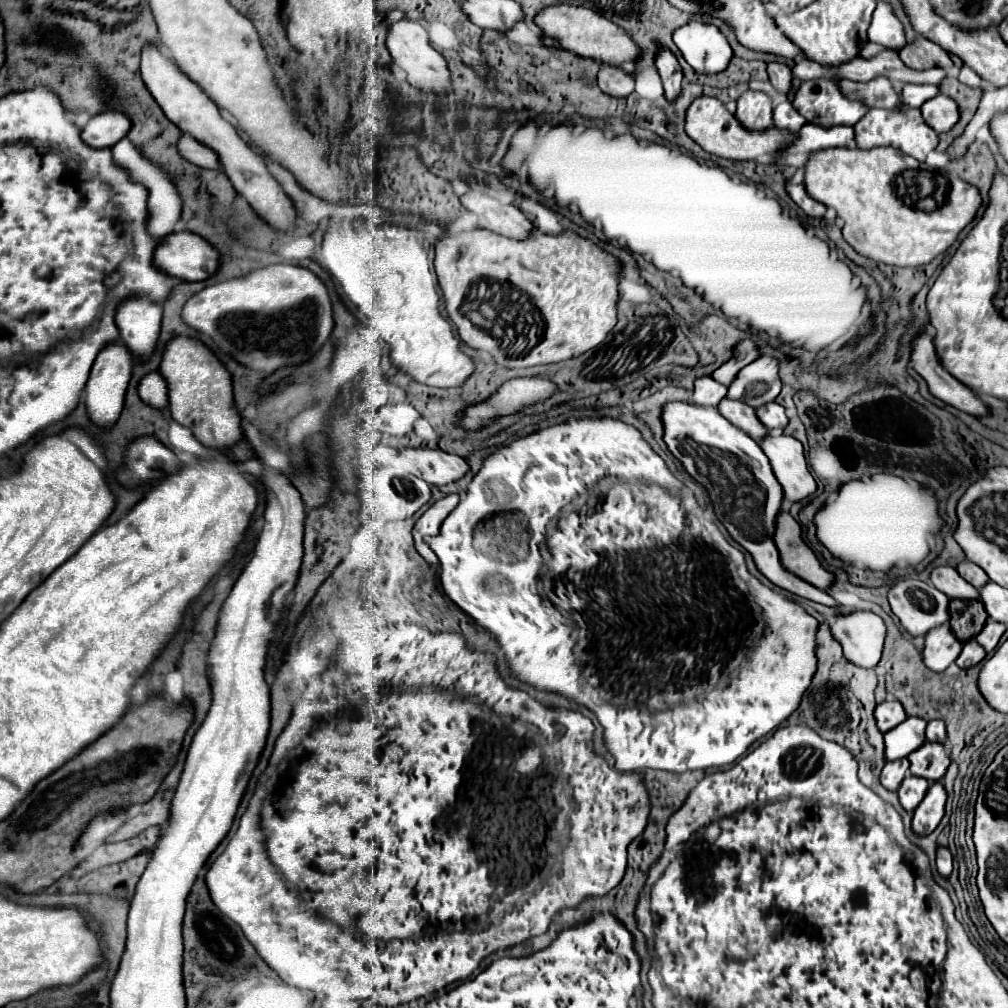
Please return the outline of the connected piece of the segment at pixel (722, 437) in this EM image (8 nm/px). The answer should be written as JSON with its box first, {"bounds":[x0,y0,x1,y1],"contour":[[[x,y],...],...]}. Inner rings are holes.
{"bounds":[662,401,838,607],"contour":[[[672,401],[670,405],[664,405],[662,421],[668,449],[684,465],[684,469],[708,489],[718,519],[754,557],[758,571],[762,571],[762,575],[780,589],[828,607],[838,607],[836,599],[832,599],[826,591],[794,577],[794,573],[784,569],[780,563],[778,549],[774,545],[774,517],[778,517],[782,509],[784,493],[760,445],[724,419],[718,409],[704,409],[694,403]]]}

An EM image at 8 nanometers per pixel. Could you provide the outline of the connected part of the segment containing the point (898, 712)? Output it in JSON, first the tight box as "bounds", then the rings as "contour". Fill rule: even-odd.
{"bounds":[876,701,906,733],"contour":[[[884,701],[876,707],[876,721],[878,721],[878,729],[882,733],[886,733],[888,729],[896,727],[898,723],[902,723],[906,719],[906,713],[902,709],[900,701]]]}

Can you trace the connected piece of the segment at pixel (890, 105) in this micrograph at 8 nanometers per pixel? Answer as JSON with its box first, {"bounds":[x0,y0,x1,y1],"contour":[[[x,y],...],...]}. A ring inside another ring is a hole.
{"bounds":[842,77,902,109],"contour":[[[876,77],[868,83],[856,83],[842,79],[842,93],[856,101],[866,101],[870,109],[902,109],[898,95],[886,77]]]}

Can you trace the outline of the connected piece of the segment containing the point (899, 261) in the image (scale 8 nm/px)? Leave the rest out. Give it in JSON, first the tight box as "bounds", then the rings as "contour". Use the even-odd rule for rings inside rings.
{"bounds":[804,147,984,267],"contour":[[[876,147],[870,151],[826,149],[812,153],[812,157],[808,159],[804,169],[804,185],[810,197],[836,209],[838,217],[842,219],[844,239],[860,255],[896,267],[918,267],[930,263],[934,257],[944,253],[958,239],[964,227],[974,221],[984,201],[974,185],[966,183],[960,177],[950,177],[950,193],[946,193],[946,201],[942,201],[938,209],[930,209],[930,213],[926,213],[924,209],[914,209],[914,205],[906,205],[906,201],[898,197],[898,189],[894,189],[894,177],[898,177],[898,173],[906,173],[906,169],[914,169],[914,157],[904,155],[894,147]]]}

